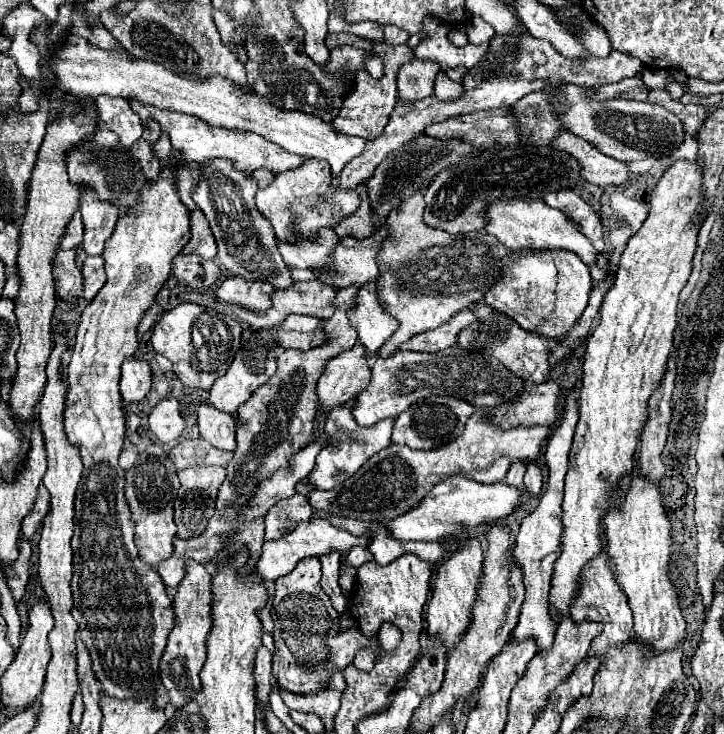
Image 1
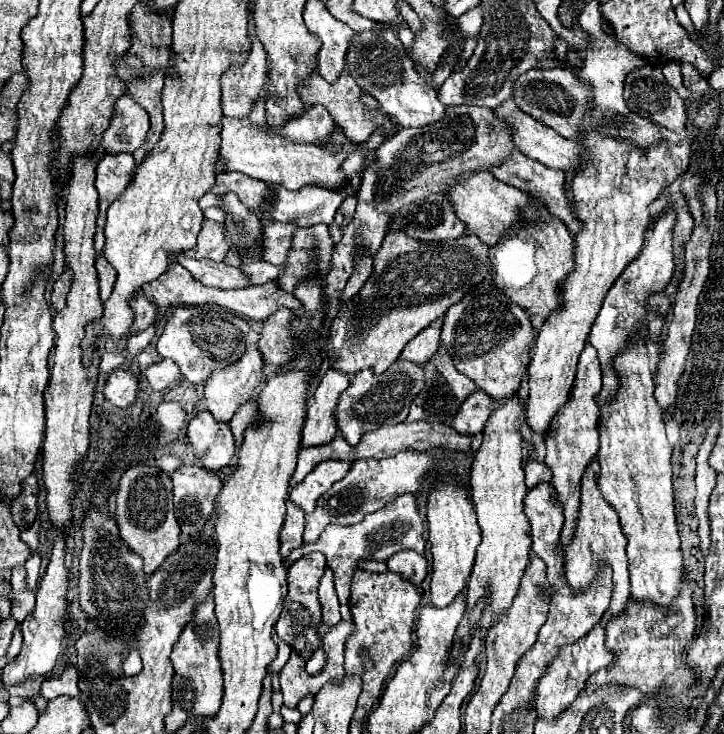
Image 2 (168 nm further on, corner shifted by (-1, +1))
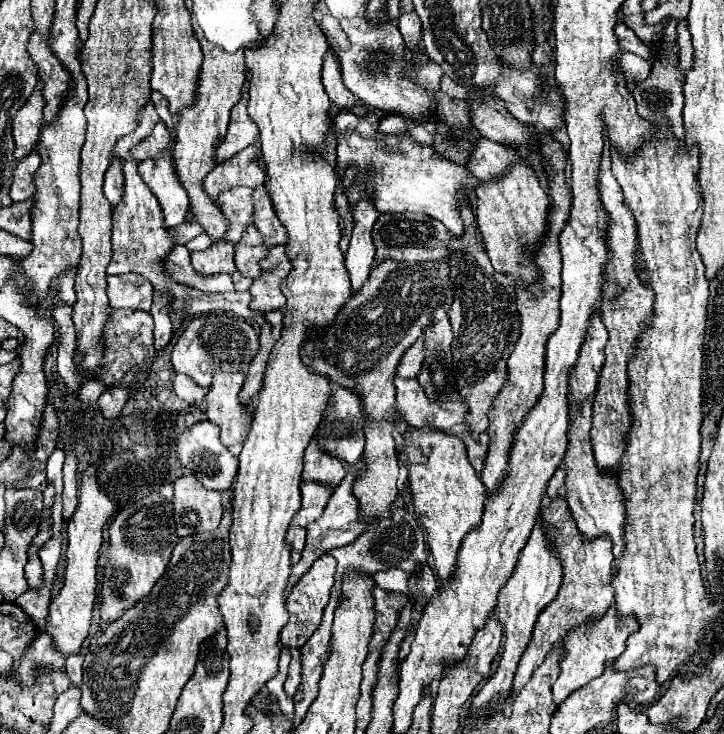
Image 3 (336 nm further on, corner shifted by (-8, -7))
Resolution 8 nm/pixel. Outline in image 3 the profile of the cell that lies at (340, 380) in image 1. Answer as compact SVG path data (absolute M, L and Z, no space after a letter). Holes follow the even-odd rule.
M311 440L311 444L305 450L305 458L303 458L303 482L321 482L321 484L333 484L333 488L337 488L341 484L341 480L345 478L345 468L337 458L327 456L325 452L319 450L319 446L315 444L315 440Z

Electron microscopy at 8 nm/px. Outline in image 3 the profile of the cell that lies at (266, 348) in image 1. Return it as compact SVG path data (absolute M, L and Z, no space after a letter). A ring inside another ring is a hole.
M217 372L205 396L205 404L207 404L205 416L209 422L221 428L221 442L227 448L243 444L253 418L253 406L247 408L237 398L243 380L245 374L241 372L235 374Z

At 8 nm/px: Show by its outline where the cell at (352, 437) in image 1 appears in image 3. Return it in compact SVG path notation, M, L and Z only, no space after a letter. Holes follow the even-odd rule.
M301 484L301 510L297 512L297 516L293 516L293 526L305 528L307 524L315 522L323 514L323 508L331 494L333 488L329 488L327 484Z

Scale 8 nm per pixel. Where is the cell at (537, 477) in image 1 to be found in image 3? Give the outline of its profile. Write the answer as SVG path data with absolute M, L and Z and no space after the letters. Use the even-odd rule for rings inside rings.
M553 498L551 502L547 502L547 506L543 508L543 520L545 520L545 532L549 532L551 544L563 562L563 584L559 588L557 598L539 614L527 650L523 652L517 664L513 692L517 692L529 682L533 670L545 660L545 656L551 652L557 640L565 638L571 628L579 624L587 624L591 616L605 614L607 608L613 604L613 576L617 568L615 568L615 558L611 554L609 536L597 536L597 540L585 540L585 536L577 532L577 524L573 524L573 516L569 516L569 506L565 498Z

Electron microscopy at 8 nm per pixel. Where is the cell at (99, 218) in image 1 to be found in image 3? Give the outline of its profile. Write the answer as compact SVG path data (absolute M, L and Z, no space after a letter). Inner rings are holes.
M113 158L107 172L105 172L105 186L103 186L105 198L117 206L123 198L123 168L121 168L121 160Z

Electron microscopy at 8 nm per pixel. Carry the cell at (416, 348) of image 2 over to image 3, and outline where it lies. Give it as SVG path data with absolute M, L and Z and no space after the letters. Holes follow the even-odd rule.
M423 338L417 340L417 344L413 344L413 348L409 348L405 352L405 356L401 358L401 364L397 364L397 376L401 378L415 378L419 368L423 362Z

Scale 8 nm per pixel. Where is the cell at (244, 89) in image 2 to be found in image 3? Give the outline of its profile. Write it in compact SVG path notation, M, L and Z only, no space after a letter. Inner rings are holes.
M245 86L241 102L231 112L227 134L225 134L223 142L215 148L215 164L221 164L221 162L229 160L231 156L235 156L237 152L241 152L243 148L247 148L249 144L253 144L257 140L259 128L245 112L247 100L249 100L249 96L247 96L247 86Z

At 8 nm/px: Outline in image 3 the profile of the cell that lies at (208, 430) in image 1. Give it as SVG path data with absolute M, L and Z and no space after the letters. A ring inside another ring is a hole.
M209 420L195 422L191 428L187 428L185 432L179 434L179 438L177 438L177 456L179 456L181 466L191 470L197 476L197 480L209 490L217 490L217 492L227 490L231 486L233 478L235 478L235 472L237 472L235 456L221 444L219 428Z

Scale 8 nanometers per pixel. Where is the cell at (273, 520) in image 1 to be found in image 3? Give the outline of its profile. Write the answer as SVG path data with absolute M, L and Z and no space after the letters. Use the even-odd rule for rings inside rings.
M291 526L285 538L289 540L289 546L291 546L291 562L297 564L299 558L301 558L301 552L305 548L305 528Z

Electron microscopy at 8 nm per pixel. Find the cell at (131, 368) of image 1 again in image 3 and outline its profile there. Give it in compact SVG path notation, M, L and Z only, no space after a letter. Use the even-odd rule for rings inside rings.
M121 386L111 388L111 390L105 388L97 400L97 406L99 406L99 412L103 414L103 418L107 418L107 420L119 418L127 404L127 394L129 394L129 390L121 388Z

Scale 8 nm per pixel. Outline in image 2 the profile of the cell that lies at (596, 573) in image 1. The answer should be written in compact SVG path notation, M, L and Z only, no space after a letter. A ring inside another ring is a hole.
M592 460L586 466L586 472L582 476L582 496L580 496L576 532L574 532L572 544L566 548L566 580L572 588L572 592L574 594L586 592L604 566L608 566L614 572L612 574L614 590L612 590L612 602L600 620L602 628L606 628L606 624L612 618L616 618L624 612L624 608L630 600L630 574L628 574L628 558L626 558L626 536L620 528L614 506L602 496L602 492L598 488L598 460Z

